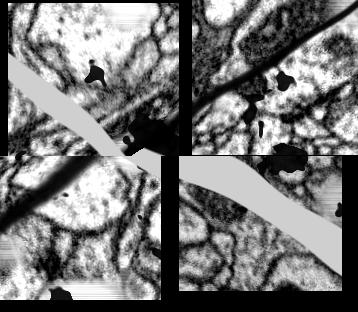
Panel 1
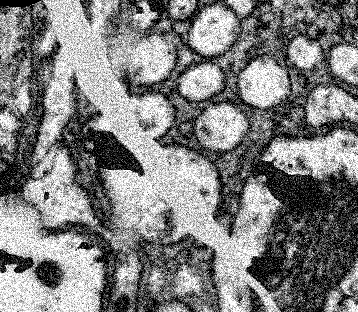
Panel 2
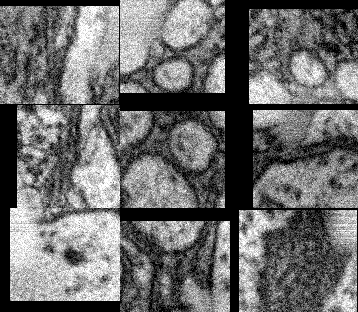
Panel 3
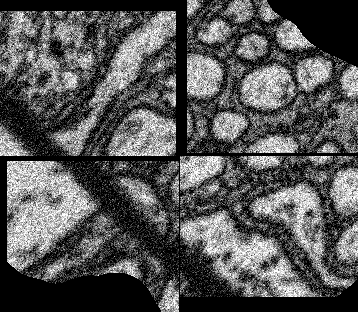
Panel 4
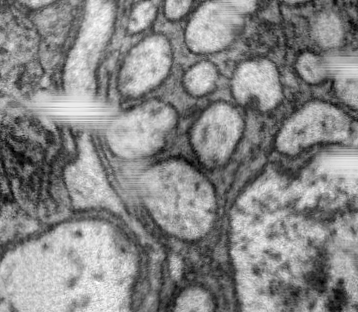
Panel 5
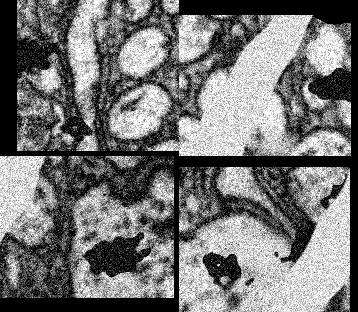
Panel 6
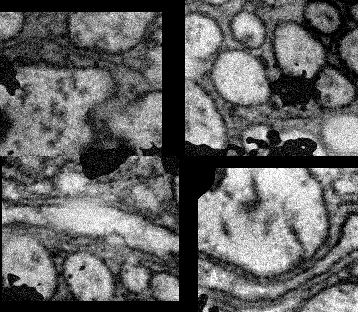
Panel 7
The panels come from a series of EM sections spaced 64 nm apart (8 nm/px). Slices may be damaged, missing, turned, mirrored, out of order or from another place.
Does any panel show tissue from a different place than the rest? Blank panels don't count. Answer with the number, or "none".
1

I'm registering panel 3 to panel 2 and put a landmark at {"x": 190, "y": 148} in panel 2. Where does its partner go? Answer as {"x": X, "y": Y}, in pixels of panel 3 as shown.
{"x": 165, "y": 160}

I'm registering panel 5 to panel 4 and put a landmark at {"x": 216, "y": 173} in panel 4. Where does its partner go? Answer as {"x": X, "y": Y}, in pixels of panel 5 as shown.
{"x": 238, "y": 129}

